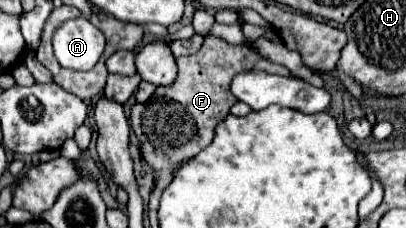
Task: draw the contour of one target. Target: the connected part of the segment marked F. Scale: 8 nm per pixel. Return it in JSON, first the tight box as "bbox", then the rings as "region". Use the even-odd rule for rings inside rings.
{"bbox":[129,36,293,200],"region":[[[213,36],[205,38],[199,52],[175,60],[179,68],[175,82],[171,86],[157,86],[151,100],[133,104],[129,114],[131,128],[141,142],[141,154],[155,170],[155,190],[151,200],[159,200],[161,190],[173,180],[177,162],[197,156],[211,144],[217,124],[227,118],[229,108],[235,104],[235,96],[229,92],[229,82],[237,72],[265,70],[269,74],[293,76],[285,66],[263,58],[249,42],[235,46]]]}

